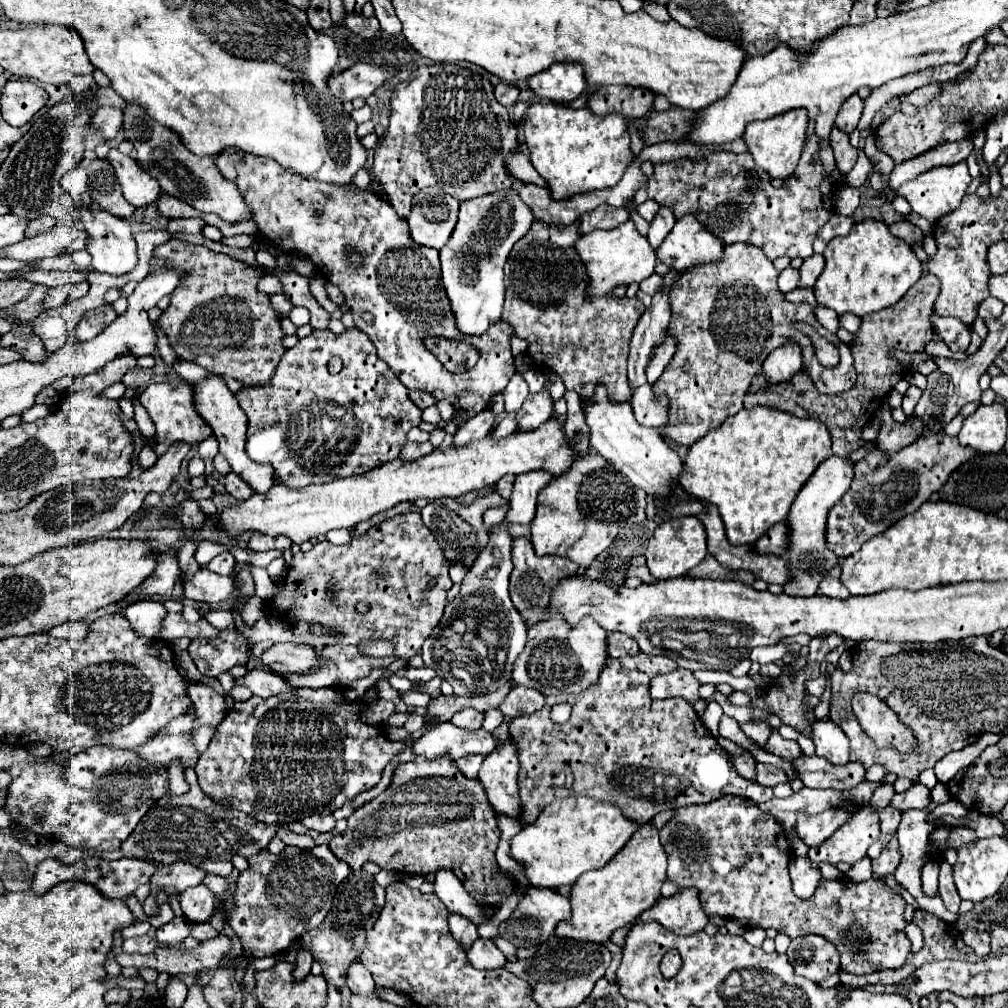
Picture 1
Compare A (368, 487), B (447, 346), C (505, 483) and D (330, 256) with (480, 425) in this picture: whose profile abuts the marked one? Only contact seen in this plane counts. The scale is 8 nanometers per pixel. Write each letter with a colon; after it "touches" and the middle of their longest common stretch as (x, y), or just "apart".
A: touches (472, 441)
B: apart
C: apart
D: touches (477, 413)

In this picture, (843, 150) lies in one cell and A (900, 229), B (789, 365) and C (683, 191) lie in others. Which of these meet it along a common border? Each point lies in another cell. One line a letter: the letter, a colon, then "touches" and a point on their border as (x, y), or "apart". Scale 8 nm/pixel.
A: apart
B: apart
C: touches (840, 170)

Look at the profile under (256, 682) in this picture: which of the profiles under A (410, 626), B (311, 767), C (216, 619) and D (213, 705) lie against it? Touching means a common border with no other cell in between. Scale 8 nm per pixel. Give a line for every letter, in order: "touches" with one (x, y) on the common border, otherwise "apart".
A: touches (286, 681)
B: touches (272, 695)
C: apart
D: apart

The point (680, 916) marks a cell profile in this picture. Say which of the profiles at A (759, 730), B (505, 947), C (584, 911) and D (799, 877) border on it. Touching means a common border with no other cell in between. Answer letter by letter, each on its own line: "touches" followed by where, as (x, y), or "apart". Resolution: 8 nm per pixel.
A: apart
B: apart
C: touches (646, 909)
D: apart

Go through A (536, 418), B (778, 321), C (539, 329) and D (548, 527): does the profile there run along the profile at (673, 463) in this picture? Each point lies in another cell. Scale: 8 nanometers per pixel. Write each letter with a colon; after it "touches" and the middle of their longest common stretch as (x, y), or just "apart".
A: apart
B: touches (663, 436)
C: touches (607, 393)
D: touches (620, 472)

